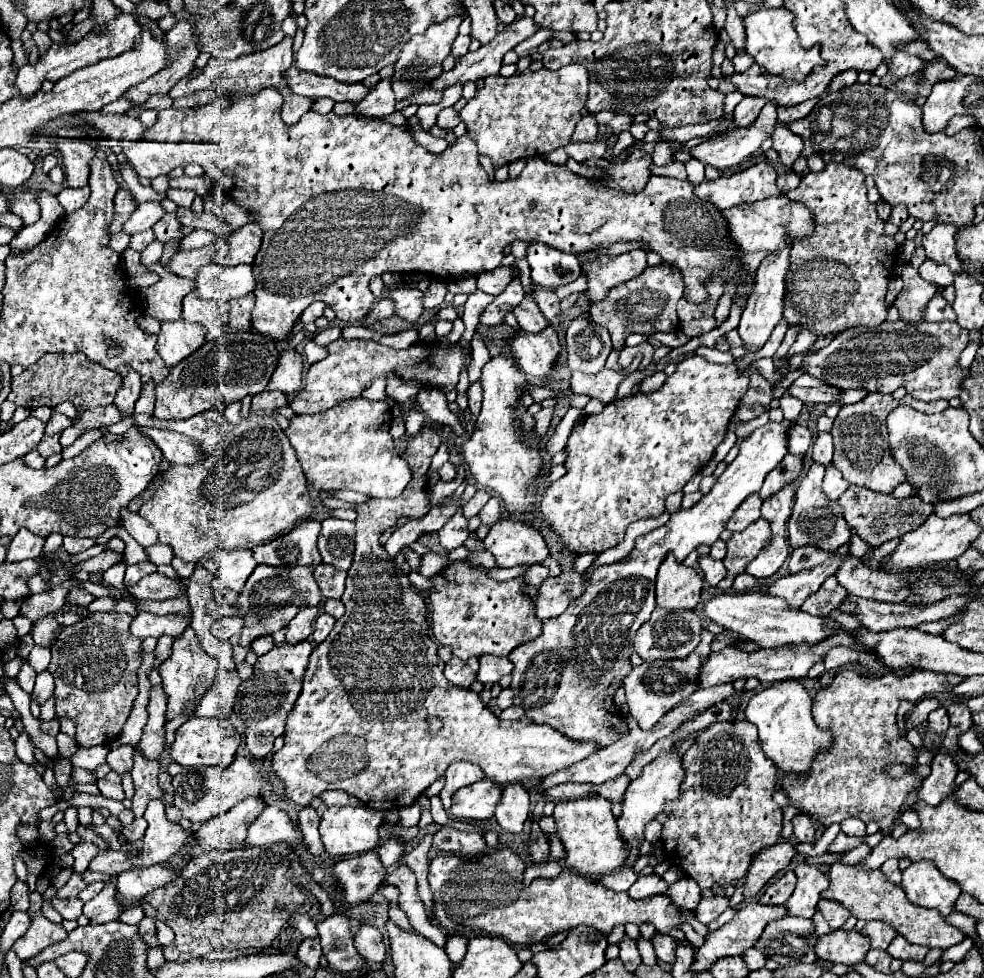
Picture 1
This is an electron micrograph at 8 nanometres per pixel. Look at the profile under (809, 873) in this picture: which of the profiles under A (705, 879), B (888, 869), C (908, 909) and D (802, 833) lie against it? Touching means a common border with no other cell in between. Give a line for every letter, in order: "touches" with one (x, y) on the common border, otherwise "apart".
A: apart
B: apart
C: touches (828, 885)
D: apart

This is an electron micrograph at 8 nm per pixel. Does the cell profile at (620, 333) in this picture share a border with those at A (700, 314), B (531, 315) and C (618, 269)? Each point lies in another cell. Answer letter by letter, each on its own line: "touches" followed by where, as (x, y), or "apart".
A: touches (677, 313)
B: apart
C: touches (619, 283)

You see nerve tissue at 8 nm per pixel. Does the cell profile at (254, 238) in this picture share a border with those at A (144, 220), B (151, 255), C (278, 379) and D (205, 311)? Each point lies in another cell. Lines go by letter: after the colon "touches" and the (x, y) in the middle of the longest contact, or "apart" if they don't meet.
A: apart
B: apart
C: apart
D: apart

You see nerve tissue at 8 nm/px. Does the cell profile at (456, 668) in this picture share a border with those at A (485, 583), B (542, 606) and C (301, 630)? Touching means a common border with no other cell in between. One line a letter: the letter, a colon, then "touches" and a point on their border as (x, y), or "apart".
A: touches (464, 659)
B: apart
C: apart

